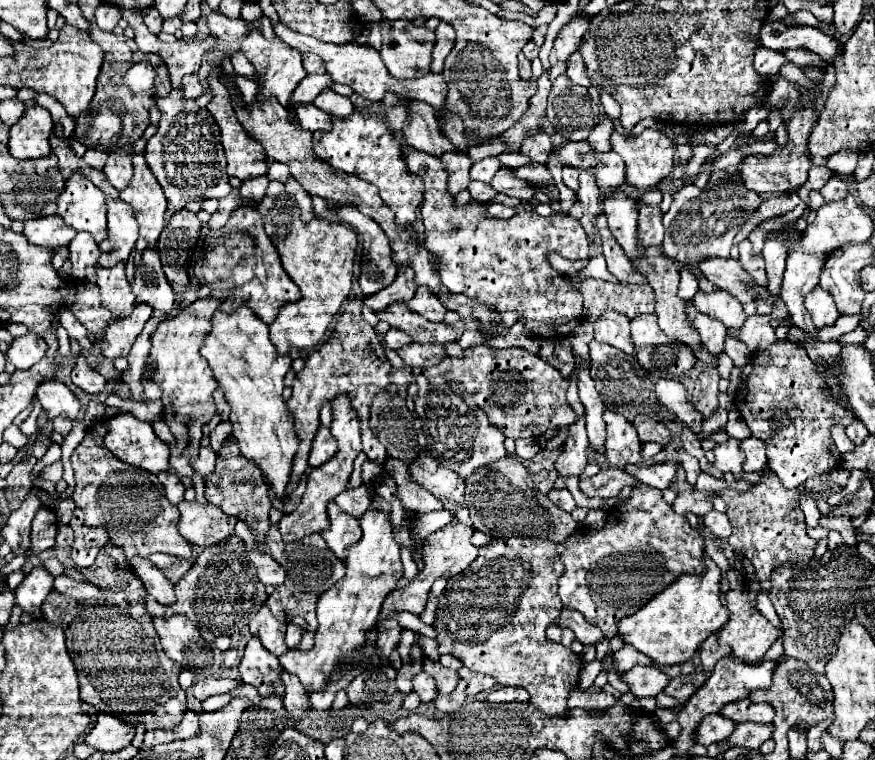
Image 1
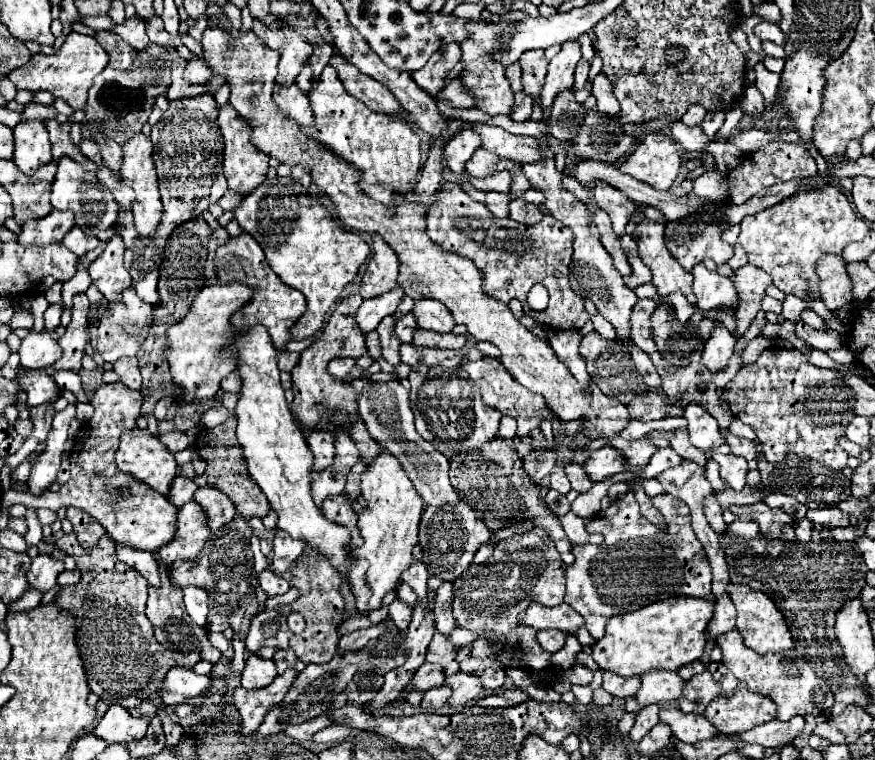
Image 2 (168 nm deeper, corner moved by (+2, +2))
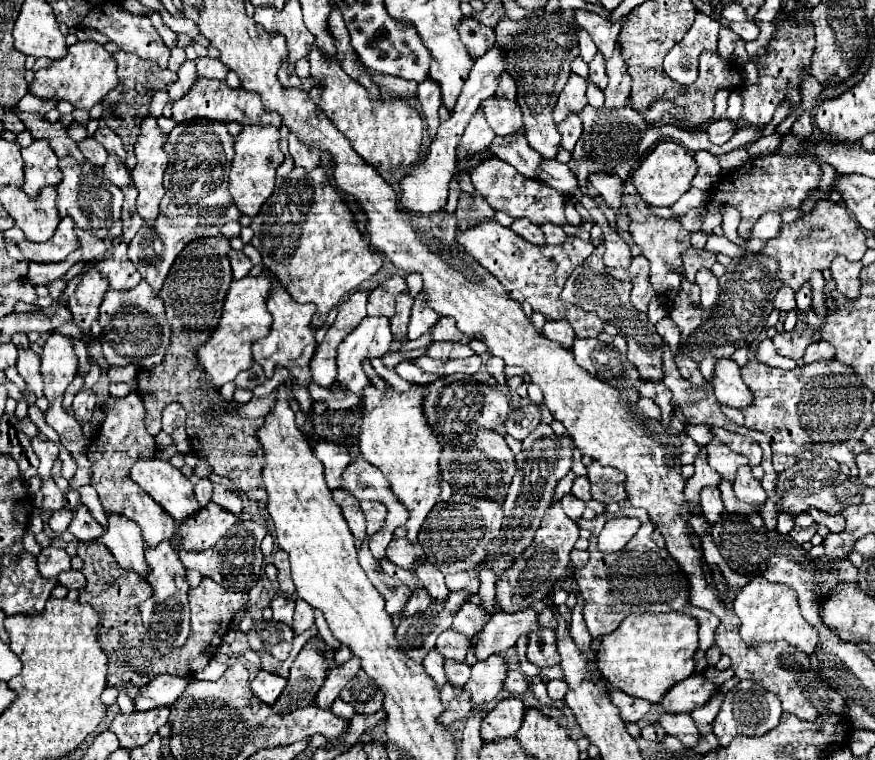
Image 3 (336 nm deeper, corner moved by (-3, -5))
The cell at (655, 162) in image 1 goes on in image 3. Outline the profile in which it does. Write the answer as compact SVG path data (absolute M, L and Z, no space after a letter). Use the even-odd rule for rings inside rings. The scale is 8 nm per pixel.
M660 141L648 157L640 163L640 167L632 175L632 185L638 189L638 195L648 205L674 205L688 189L690 181L696 173L696 161L694 153L680 143L674 141Z

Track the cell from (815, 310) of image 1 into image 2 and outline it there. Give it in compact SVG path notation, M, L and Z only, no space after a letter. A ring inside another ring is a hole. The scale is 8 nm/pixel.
M825 254L817 262L817 274L821 278L821 300L829 310L839 310L853 300L853 284L841 256Z

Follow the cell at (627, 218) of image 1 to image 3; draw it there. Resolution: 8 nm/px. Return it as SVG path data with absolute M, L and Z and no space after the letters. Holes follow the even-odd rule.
M592 173L588 177L588 181L594 185L594 189L600 193L600 197L606 201L608 207L612 207L616 213L620 213L622 207L622 185L624 181L620 177L614 175L606 175L606 173Z

